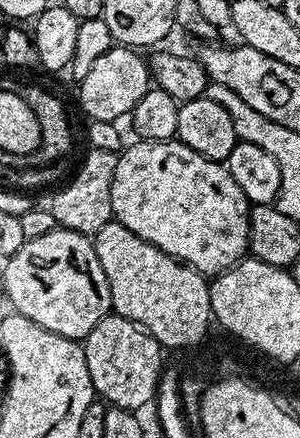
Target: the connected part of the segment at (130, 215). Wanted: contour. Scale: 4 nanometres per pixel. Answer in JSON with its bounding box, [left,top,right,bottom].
[112,140,251,276]

